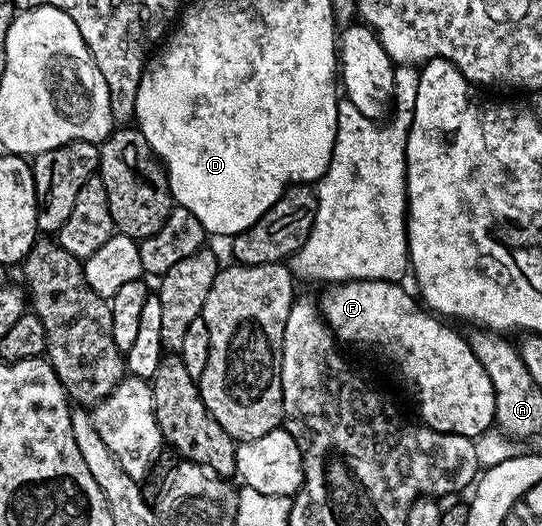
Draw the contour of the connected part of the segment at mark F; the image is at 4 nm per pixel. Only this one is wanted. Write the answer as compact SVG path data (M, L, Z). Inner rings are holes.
M348 279L345 283L334 283L324 288L323 318L328 323L329 330L342 344L358 343L359 346L370 347L375 354L389 359L390 365L401 374L402 381L417 394L417 407L421 410L420 422L436 431L455 433L476 440L494 426L497 417L491 377L487 377L487 369L479 365L479 357L475 357L468 338L452 331L445 324L448 322L426 310L403 288L401 283L388 283L382 279Z

